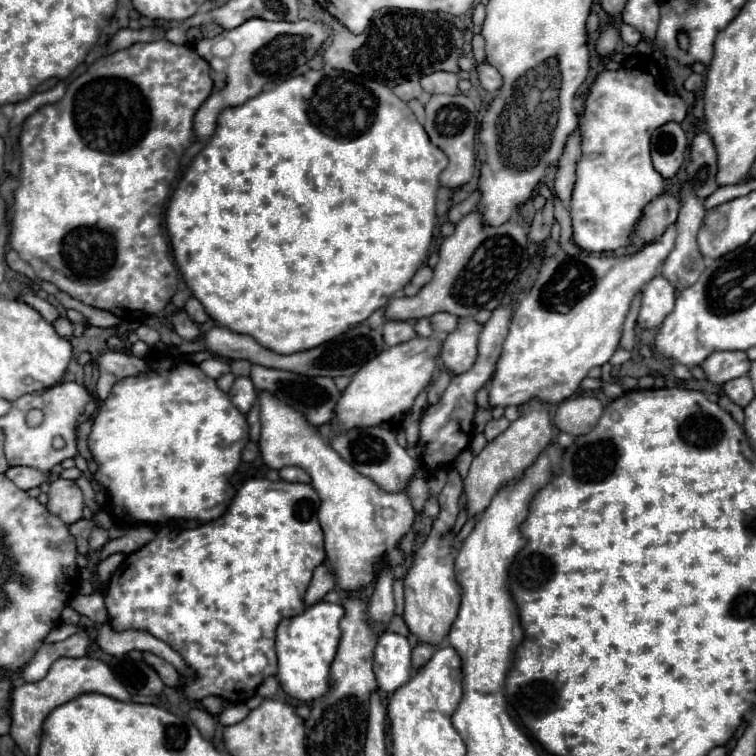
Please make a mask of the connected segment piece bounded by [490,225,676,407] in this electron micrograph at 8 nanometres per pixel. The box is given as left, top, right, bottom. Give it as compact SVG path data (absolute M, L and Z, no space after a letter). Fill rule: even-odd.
M670 225L656 241L646 243L640 251L630 255L592 255L588 251L580 251L580 255L574 257L566 253L546 257L534 285L524 293L522 301L516 307L502 355L496 363L496 375L490 383L490 405L522 405L532 397L540 397L546 403L560 403L572 397L588 371L610 361L618 349L622 325L630 311L632 299L644 289L650 279L660 275L660 267L674 249L674 241L676 225Z

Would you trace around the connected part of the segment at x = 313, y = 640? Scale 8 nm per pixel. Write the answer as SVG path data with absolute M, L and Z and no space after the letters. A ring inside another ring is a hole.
M316 603L302 615L282 619L276 631L276 655L278 655L278 681L282 689L298 701L316 701L330 689L330 663L338 649L338 623L342 619L342 607L336 603Z

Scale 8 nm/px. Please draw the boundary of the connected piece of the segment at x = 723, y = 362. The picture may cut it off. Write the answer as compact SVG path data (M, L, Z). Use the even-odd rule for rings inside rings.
M718 351L710 355L702 365L708 381L722 385L730 379L748 375L750 371L750 359L746 351Z

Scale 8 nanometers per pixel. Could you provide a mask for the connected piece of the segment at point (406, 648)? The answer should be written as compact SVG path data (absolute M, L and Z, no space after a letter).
M386 631L380 635L374 651L374 675L380 691L392 693L412 675L410 641L404 635Z

